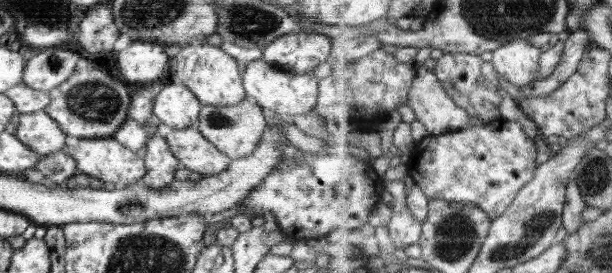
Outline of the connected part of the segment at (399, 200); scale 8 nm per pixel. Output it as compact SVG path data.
M404 179L388 181L387 190L394 197L394 217L388 228L395 246L404 249L411 244L419 244L424 235L424 222L410 207L407 182Z

